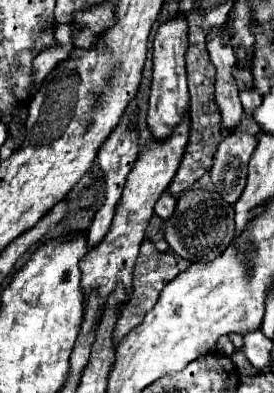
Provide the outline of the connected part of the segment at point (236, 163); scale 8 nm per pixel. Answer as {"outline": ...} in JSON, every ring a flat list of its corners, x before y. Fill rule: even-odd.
{"outline":[[232,133,218,145,210,177,216,191,228,203,236,203,244,191,248,161,254,149,256,149,256,137,250,133]]}

